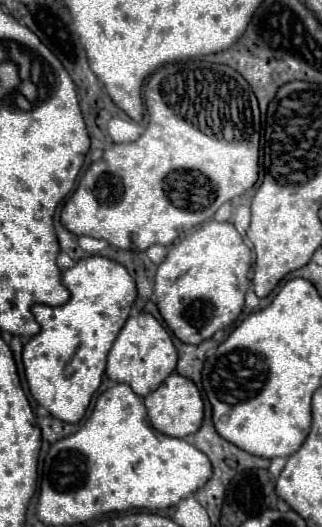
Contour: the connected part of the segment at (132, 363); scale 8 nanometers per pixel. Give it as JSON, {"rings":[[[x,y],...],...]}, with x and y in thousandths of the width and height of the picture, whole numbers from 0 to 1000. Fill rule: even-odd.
{"rings":[[[435,594],[422,602],[404,602],[391,617],[373,624],[329,689],[329,712],[360,727],[398,727],[416,746],[435,753],[453,753],[491,731],[547,700],[553,670],[534,651],[534,639],[522,628],[478,605],[466,594]]]}

